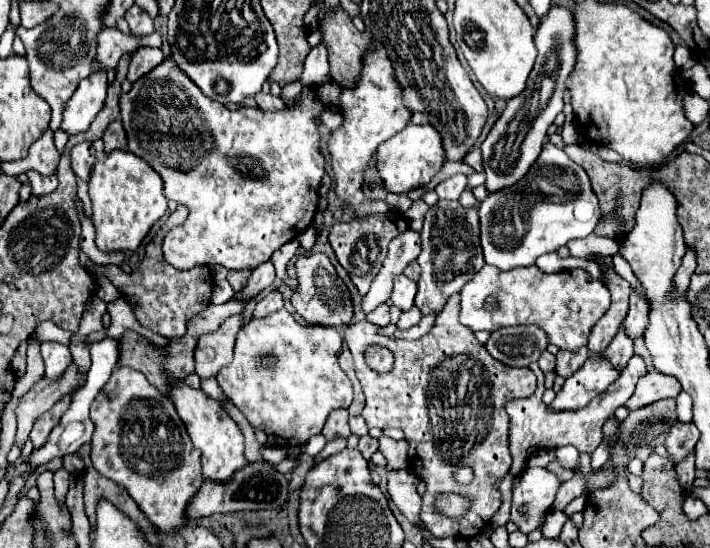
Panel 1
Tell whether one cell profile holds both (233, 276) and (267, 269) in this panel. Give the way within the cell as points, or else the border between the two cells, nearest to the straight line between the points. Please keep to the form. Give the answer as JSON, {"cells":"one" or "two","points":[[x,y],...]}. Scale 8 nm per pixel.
{"cells":"two","points":[[236,291],[243,289],[243,286],[245,286],[245,284],[247,283],[247,279],[249,279],[249,276],[251,275],[252,269]]}

